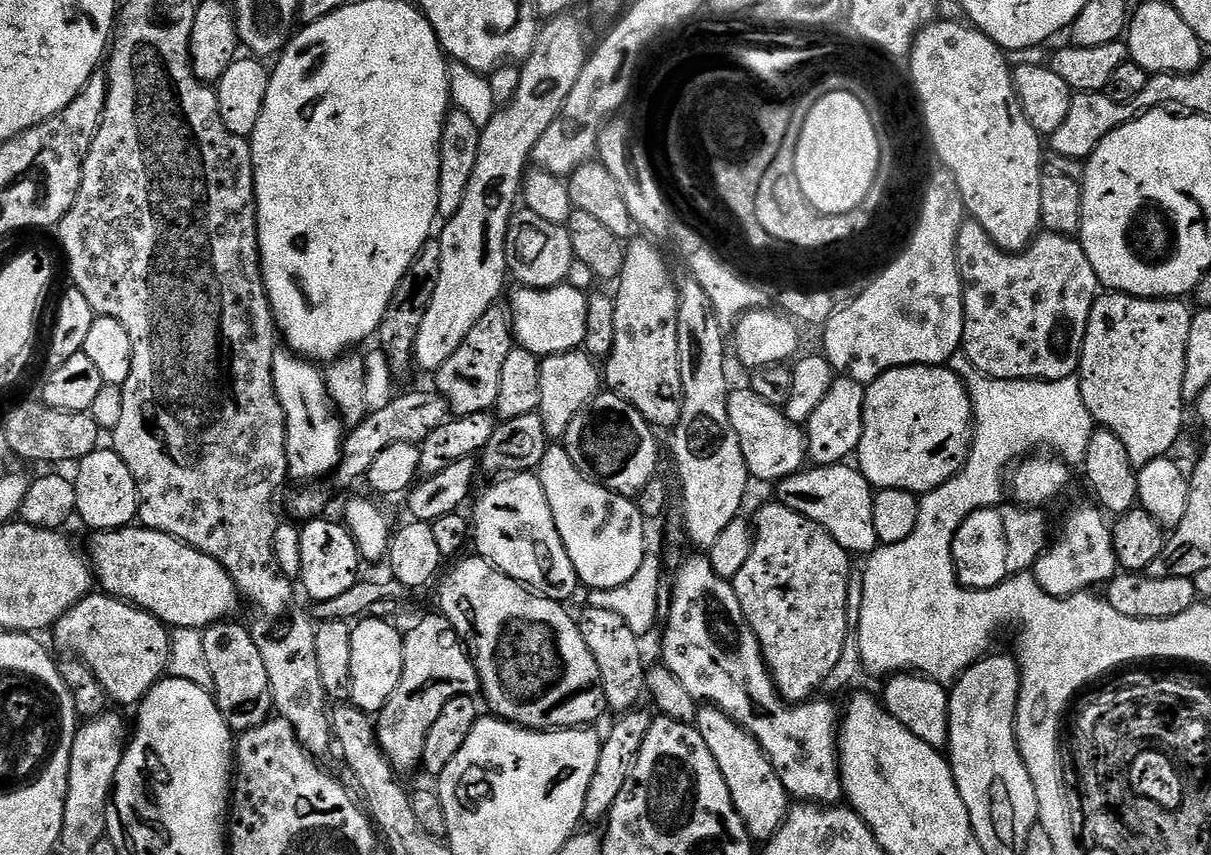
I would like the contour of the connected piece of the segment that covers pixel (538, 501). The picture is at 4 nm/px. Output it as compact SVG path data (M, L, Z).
M518 472L497 480L500 480L497 484L490 485L480 497L475 497L476 509L470 512L475 551L498 571L505 572L536 595L568 602L581 583L574 562L570 562L570 554L558 534L539 475Z

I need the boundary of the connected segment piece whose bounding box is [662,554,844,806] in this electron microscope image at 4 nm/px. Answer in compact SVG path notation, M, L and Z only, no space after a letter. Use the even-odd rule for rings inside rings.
M692 555L696 556L686 557L676 572L672 606L668 610L668 629L664 632L662 664L673 672L674 678L697 702L722 709L734 723L745 728L760 743L793 801L821 806L839 805L844 796L844 784L840 780L838 755L838 708L836 712L830 701L821 698L803 704L789 704L781 698L758 638L746 622L746 614L742 614L735 587L716 573L707 555Z

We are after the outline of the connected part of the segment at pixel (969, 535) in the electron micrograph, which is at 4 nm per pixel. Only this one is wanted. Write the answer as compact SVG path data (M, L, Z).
M981 506L969 511L963 521L959 521L956 535L952 537L952 560L956 563L956 579L965 588L996 588L1019 574L1016 568L1008 568L1008 516L1012 516L1012 506L988 508Z

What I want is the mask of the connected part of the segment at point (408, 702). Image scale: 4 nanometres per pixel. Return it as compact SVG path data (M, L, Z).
M443 614L428 616L420 620L409 632L403 633L404 669L398 682L398 690L386 702L386 706L375 717L376 737L398 774L419 769L424 762L426 738L430 726L438 722L442 706L459 696L476 696L480 692L480 675L476 661L460 645L460 636L451 619Z

